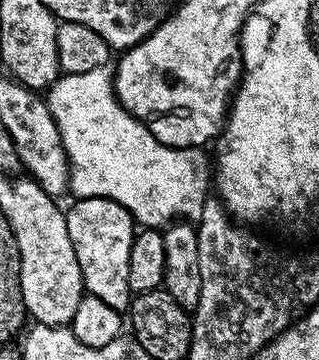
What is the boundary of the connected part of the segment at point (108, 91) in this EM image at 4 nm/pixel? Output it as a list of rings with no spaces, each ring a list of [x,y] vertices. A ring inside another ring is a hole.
[[[107,66],[96,71],[67,73],[50,86],[44,100],[52,119],[59,128],[62,147],[70,162],[69,192],[75,198],[106,197],[120,203],[130,212],[139,226],[161,230],[181,219],[197,223],[204,211],[204,203],[212,189],[212,165],[206,162],[205,152],[193,149],[173,149],[160,143],[146,130],[142,122],[127,113],[114,96],[114,75]]]

